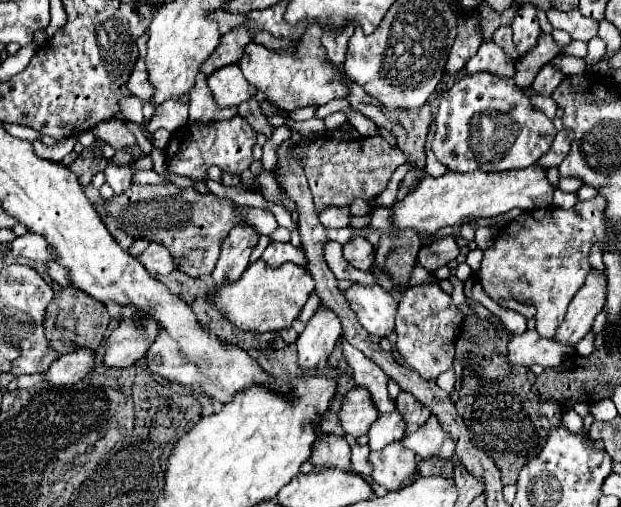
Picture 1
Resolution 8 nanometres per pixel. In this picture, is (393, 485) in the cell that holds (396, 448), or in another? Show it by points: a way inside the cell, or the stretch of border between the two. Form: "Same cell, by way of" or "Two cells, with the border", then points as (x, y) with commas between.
Same cell, by way of (388, 476)

